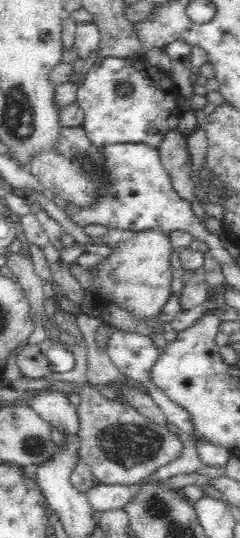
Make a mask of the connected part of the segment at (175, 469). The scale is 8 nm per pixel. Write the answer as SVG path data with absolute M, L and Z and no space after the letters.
M179 429L177 436L184 444L185 452L177 460L158 468L154 474L150 474L145 480L137 482L135 486L138 489L146 486L146 484L161 483L163 480L168 480L179 474L187 475L192 472L196 473L198 469L202 468L202 462L200 461L197 448L190 442L190 435Z

